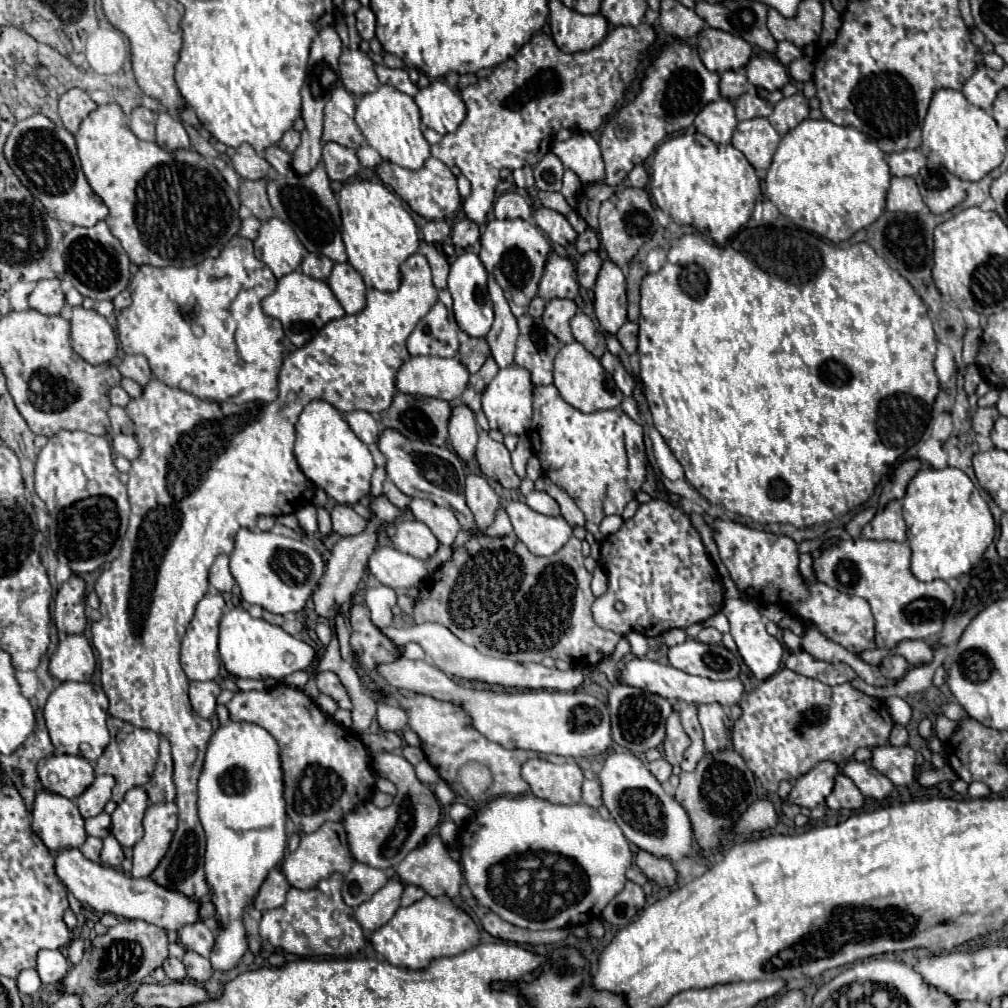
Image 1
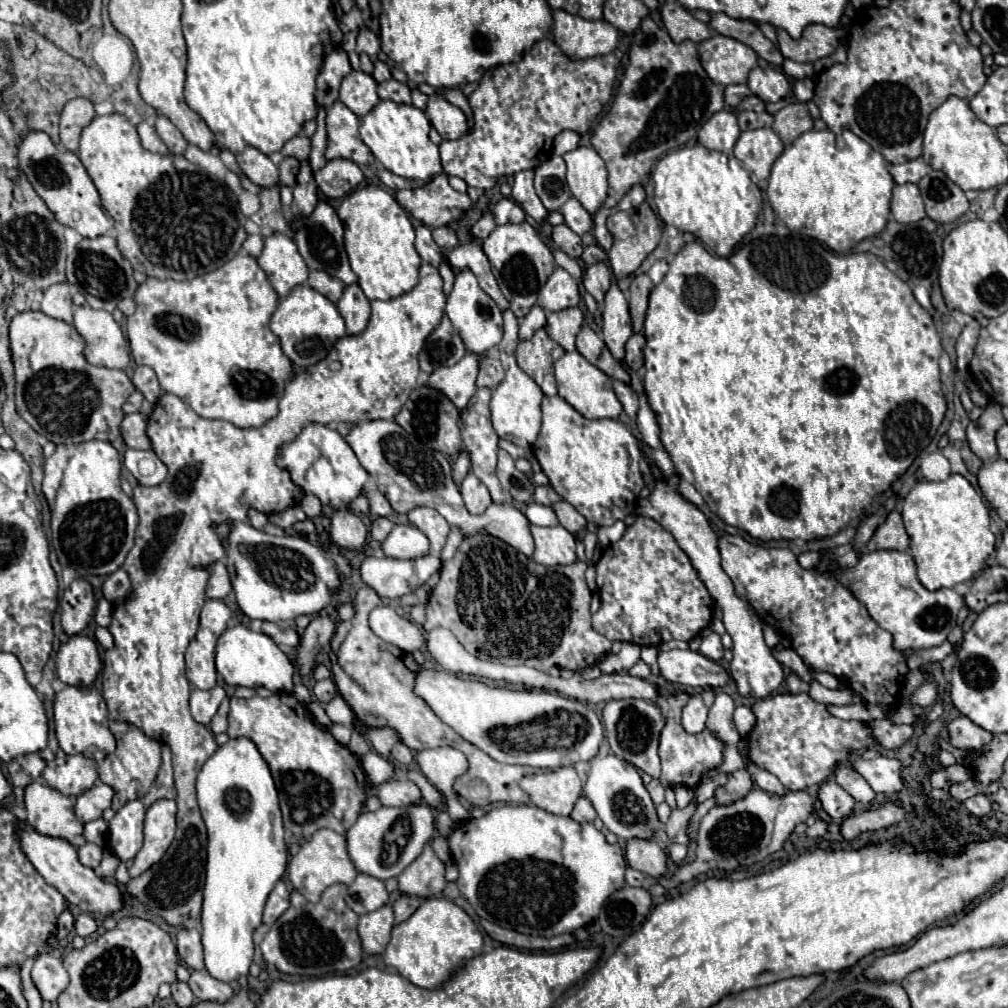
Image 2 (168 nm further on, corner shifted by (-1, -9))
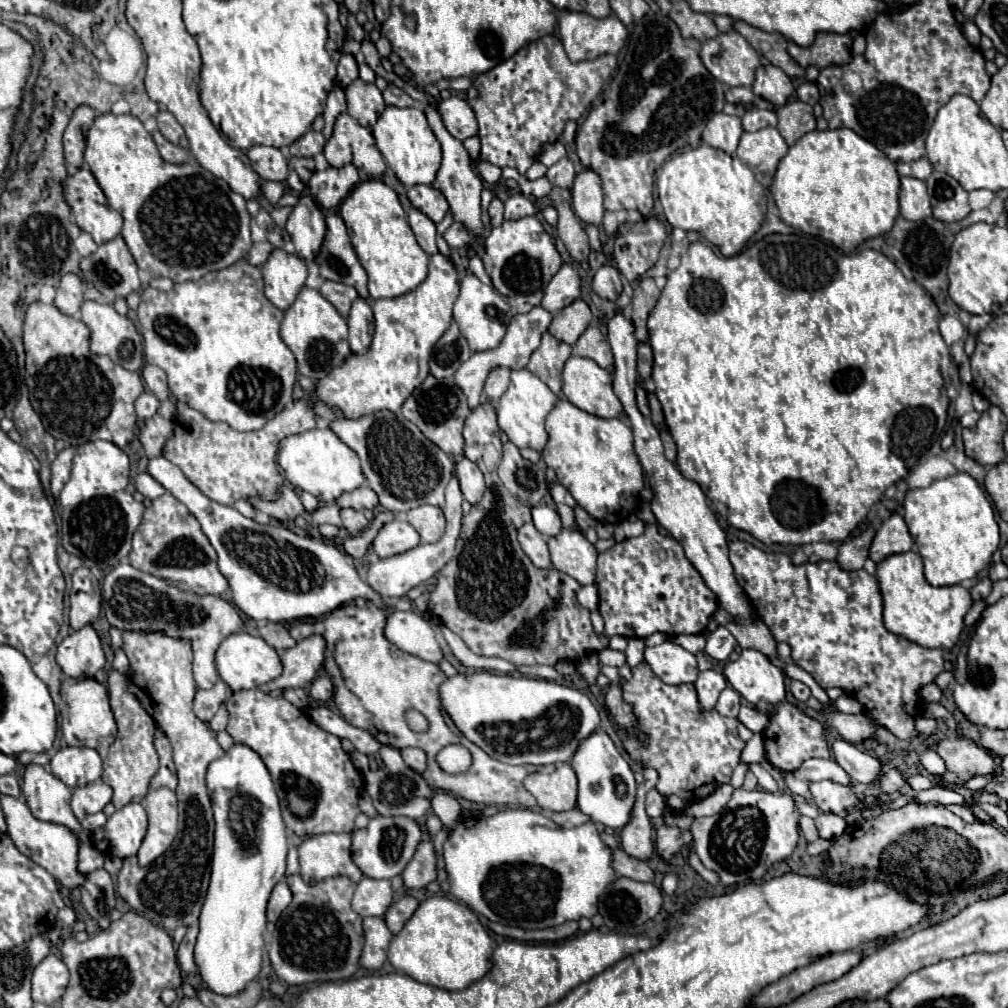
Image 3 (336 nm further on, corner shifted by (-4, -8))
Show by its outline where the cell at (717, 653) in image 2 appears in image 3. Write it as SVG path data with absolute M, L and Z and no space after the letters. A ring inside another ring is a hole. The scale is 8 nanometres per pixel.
M718 626L706 640L706 648L704 652L714 658L714 660L728 660L730 652L734 650L734 636L724 628L724 626Z

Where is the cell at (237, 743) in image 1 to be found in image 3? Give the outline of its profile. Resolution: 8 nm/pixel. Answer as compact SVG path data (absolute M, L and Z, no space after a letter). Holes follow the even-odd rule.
M234 744L224 756L208 764L206 786L212 790L214 810L214 854L208 894L200 914L200 934L194 948L194 958L202 974L202 982L216 994L238 994L250 980L254 980L262 966L262 932L266 930L266 904L272 888L284 878L286 872L286 826L280 814L278 796L270 772L262 758L244 744Z

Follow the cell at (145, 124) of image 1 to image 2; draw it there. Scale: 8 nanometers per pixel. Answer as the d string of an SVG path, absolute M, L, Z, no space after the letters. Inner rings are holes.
M143 121L143 123L137 125L137 131L139 131L139 137L141 137L141 145L143 145L147 151L161 153L161 155L171 155L169 149L167 149L167 145L159 139L157 131L155 131L151 125L147 125L147 123Z

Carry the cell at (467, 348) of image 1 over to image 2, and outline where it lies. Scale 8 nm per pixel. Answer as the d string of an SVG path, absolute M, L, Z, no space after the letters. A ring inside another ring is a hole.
M487 355L481 359L479 365L479 377L477 377L477 387L489 387L495 389L505 377L505 371L501 367L501 361L495 355Z

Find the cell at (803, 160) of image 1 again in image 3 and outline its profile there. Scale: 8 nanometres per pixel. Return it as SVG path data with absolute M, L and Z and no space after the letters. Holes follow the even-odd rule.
M850 128L814 130L804 134L794 146L790 146L788 154L780 160L770 188L776 206L780 210L780 218L788 226L830 240L846 254L852 252L864 240L880 236L892 228L898 216L898 190L900 190L900 180L896 164L888 160L874 144L858 136Z

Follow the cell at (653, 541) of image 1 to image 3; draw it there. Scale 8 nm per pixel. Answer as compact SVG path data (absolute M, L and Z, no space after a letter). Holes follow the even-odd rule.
M646 524L642 536L616 542L610 550L598 556L596 586L600 594L600 614L606 624L606 636L620 634L624 638L648 638L654 632L662 632L668 636L702 634L710 616L718 608L714 592L704 584L702 576L686 560L682 546L672 536L660 534L656 524Z

